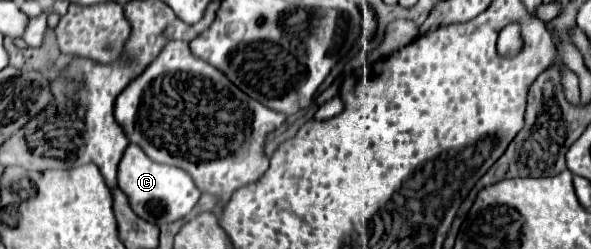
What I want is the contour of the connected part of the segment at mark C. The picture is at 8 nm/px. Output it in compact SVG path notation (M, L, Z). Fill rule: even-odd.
M130 144L124 152L124 158L120 160L118 186L128 196L132 210L146 222L152 220L152 224L158 224L158 226L172 224L172 222L184 218L196 206L196 202L202 194L198 190L198 186L194 184L194 180L184 170L150 160L142 152L142 148L136 144Z

